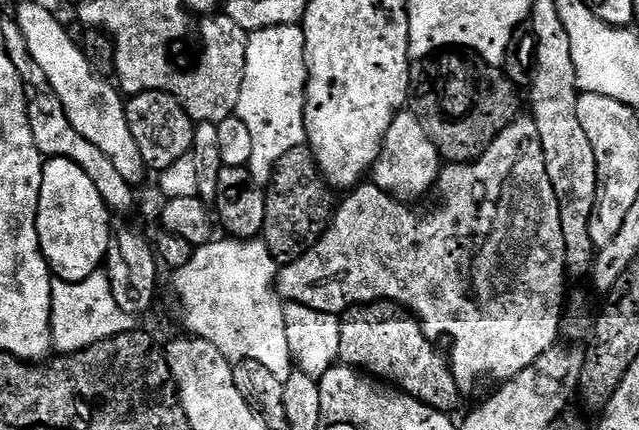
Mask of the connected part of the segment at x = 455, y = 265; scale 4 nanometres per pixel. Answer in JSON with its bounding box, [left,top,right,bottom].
[277,114,567,394]

